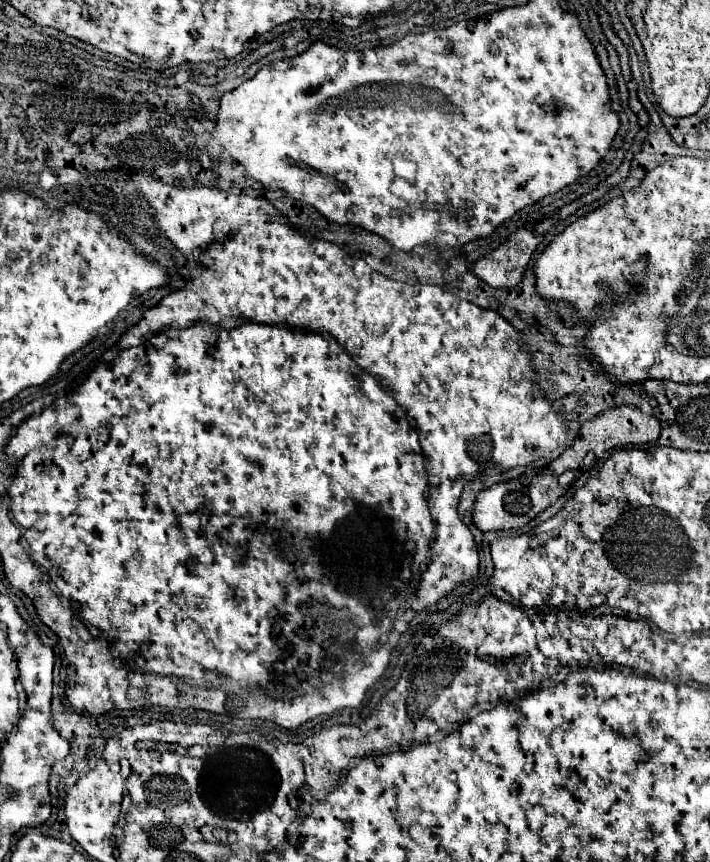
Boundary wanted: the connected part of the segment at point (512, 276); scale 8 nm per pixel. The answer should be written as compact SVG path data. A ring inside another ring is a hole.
M521 227L491 255L479 259L471 271L491 287L515 287L525 275L531 255L539 245L539 237L543 235Z

